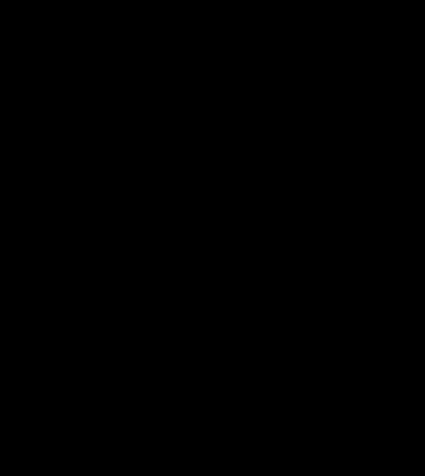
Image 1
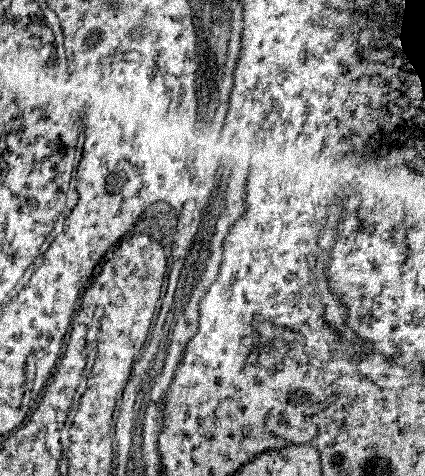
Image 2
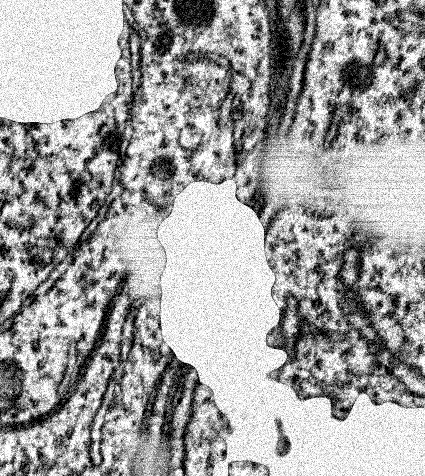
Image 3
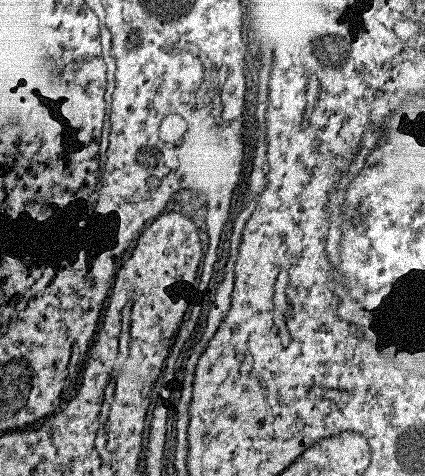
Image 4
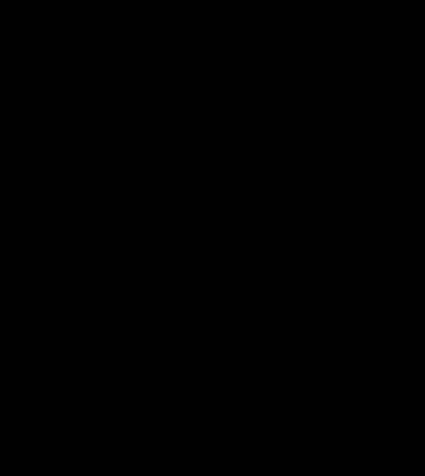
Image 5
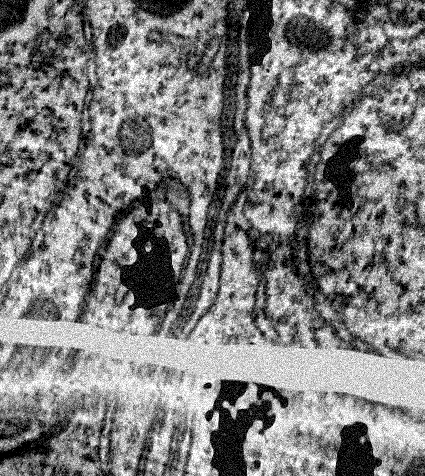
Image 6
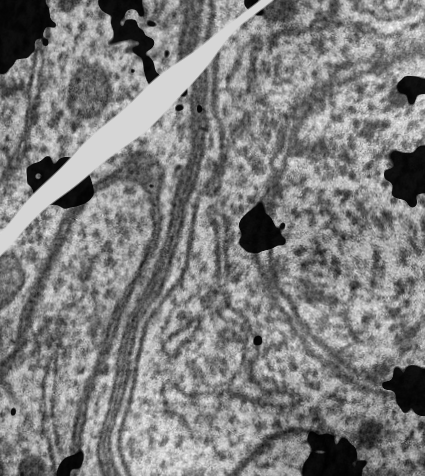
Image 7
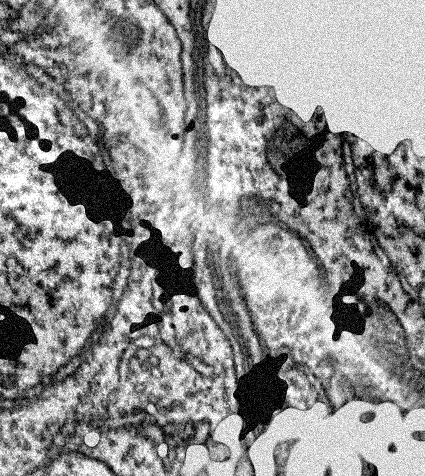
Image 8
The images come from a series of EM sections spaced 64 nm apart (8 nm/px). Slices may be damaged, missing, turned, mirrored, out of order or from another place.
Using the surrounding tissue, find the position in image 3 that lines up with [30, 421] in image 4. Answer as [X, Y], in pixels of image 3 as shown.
[21, 418]

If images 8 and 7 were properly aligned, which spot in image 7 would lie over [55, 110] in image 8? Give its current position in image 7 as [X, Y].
[332, 93]

